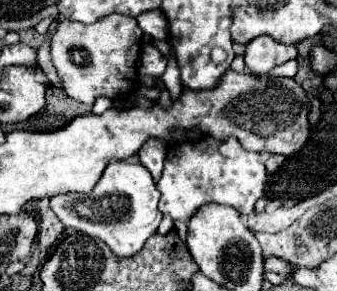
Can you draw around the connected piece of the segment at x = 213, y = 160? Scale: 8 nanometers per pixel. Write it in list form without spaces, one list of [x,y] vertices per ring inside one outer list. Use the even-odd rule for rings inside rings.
[[[204,137],[204,141],[182,141],[168,149],[164,171],[156,187],[162,193],[160,211],[168,213],[174,221],[188,221],[204,203],[230,205],[238,213],[250,215],[254,211],[256,199],[264,195],[266,169],[260,153],[242,149],[234,137],[224,143],[212,137]]]

